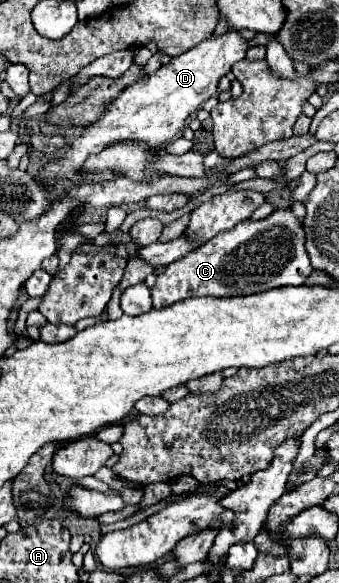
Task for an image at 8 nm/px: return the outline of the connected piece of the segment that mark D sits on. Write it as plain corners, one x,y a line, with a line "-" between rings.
229,30
219,38
207,38
203,44
197,44
193,50
187,50
185,54
173,58
169,64
161,66
155,74
145,76
137,84
125,88
119,98
115,98
109,106
109,110
87,128
85,134
81,134
77,140
71,142
71,148
59,156
55,162
51,162
39,178
63,178
71,182
103,182
109,178
115,178
113,172
99,172
99,174
79,174
81,164
87,160
89,154
101,152
105,146
117,142
117,140
143,140
151,148
161,148
163,144
171,142
177,132
183,128
189,114
199,110
199,106
217,94
217,82
221,76
231,72
231,66
245,58
247,52
247,40
239,36
239,32

